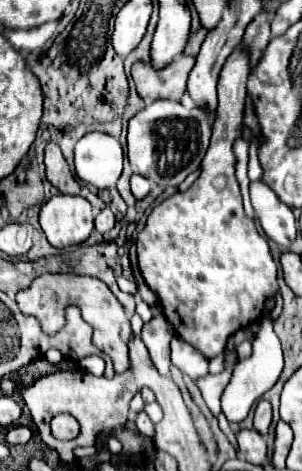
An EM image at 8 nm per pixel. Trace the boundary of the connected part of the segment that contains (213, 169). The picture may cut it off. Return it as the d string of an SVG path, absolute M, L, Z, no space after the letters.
M236 49L224 63L218 81L218 109L216 125L212 133L212 145L202 161L202 171L194 185L186 193L176 193L162 201L148 215L146 227L138 235L138 265L140 273L150 291L160 299L164 317L170 321L174 331L196 347L204 357L212 359L220 355L226 341L238 329L254 325L262 313L266 301L278 291L278 267L272 259L268 239L258 233L256 221L246 217L242 207L242 195L236 181L236 155L232 151L234 141L242 137L244 123L244 99L246 81L250 75L248 55Z

